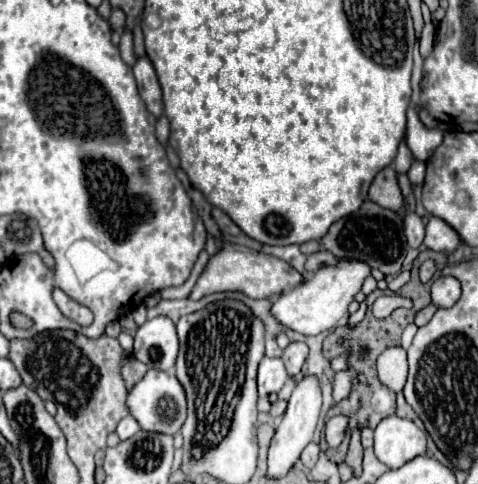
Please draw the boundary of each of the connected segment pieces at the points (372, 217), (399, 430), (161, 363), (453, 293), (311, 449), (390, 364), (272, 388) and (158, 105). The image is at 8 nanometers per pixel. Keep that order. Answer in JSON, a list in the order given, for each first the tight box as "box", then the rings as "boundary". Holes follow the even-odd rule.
[{"box":[318,200,406,276],"boundary":[[[366,200],[358,212],[340,218],[334,222],[326,236],[318,240],[322,250],[332,252],[336,258],[348,258],[348,260],[364,260],[372,268],[378,268],[384,272],[384,276],[394,276],[400,272],[400,266],[406,256],[406,238],[402,220],[396,212],[380,208],[378,204],[372,204],[372,200]],[[370,240],[372,240],[372,258],[370,258]]]},{"box":[374,414,426,468],"boundary":[[[396,414],[388,416],[374,430],[374,454],[388,468],[400,468],[408,460],[426,454],[426,434],[412,420],[398,418]]]},{"box":[134,316,178,370],"boundary":[[[168,316],[148,320],[134,336],[134,356],[154,370],[174,368],[178,356],[176,324]]]},{"box":[432,276,460,308],"boundary":[[[440,276],[434,280],[432,284],[432,302],[438,306],[438,308],[450,308],[458,302],[460,298],[460,282],[454,278],[454,276]]]},{"box":[300,442,320,468],"boundary":[[[310,442],[306,448],[304,448],[304,452],[302,452],[302,456],[300,456],[300,460],[302,460],[302,464],[306,466],[306,468],[312,468],[314,464],[316,464],[316,460],[318,460],[318,452],[320,452],[320,448],[318,448],[318,444],[314,444],[314,442]]]},{"box":[378,346,408,392],"boundary":[[[402,346],[388,348],[378,358],[378,376],[380,382],[394,392],[402,392],[406,376],[408,376],[408,362],[406,362],[406,350]]]},{"box":[258,358,288,396],"boundary":[[[264,358],[258,368],[258,392],[260,396],[268,396],[272,392],[280,392],[288,380],[288,372],[280,358]]]},{"box":[134,58,164,120],"boundary":[[[140,58],[134,64],[134,78],[138,82],[140,98],[144,100],[148,112],[158,120],[164,112],[164,108],[162,108],[162,90],[160,90],[156,72],[152,68],[152,62],[148,58]]]}]

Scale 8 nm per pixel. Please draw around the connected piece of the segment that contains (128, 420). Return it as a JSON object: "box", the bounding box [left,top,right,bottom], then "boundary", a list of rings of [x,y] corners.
{"box":[116,416,140,440],"boundary":[[[132,416],[122,418],[122,420],[120,420],[120,424],[118,424],[118,428],[116,428],[116,432],[118,432],[120,440],[128,440],[128,438],[130,438],[130,436],[134,436],[138,430],[140,430],[140,426],[136,424],[136,420],[132,420]]]}

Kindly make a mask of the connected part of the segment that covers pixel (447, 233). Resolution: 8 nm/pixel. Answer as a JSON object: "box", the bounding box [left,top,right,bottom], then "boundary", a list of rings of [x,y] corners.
{"box":[424,216,460,252],"boundary":[[[430,216],[428,224],[426,224],[424,244],[430,250],[436,250],[436,252],[454,252],[460,244],[460,238],[456,236],[456,232],[444,220]]]}

